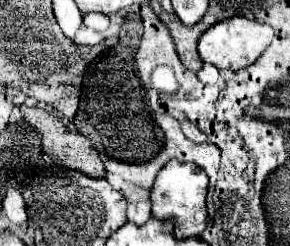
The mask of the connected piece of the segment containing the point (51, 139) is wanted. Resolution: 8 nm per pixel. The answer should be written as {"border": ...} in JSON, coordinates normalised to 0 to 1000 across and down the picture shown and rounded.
{"border":[[[72,431],[72,463],[121,455],[114,520],[134,537],[148,569],[148,610],[183,634],[183,650],[245,691],[272,691],[314,724],[362,724],[362,675],[341,618],[314,593],[307,561],[231,528],[210,480],[190,455],[128,439],[128,431]]]}

